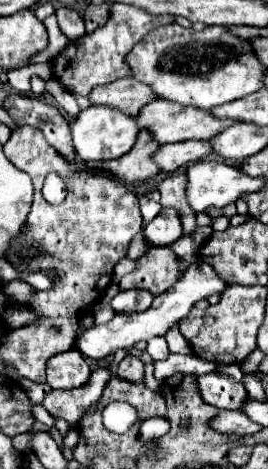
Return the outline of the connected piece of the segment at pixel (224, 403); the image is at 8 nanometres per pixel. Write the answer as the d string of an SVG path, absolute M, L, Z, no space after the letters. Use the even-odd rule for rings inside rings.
M209 373L209 375L199 375L199 391L207 403L219 409L229 409L237 411L243 407L243 403L249 399L247 389L243 383L231 379L225 373Z

